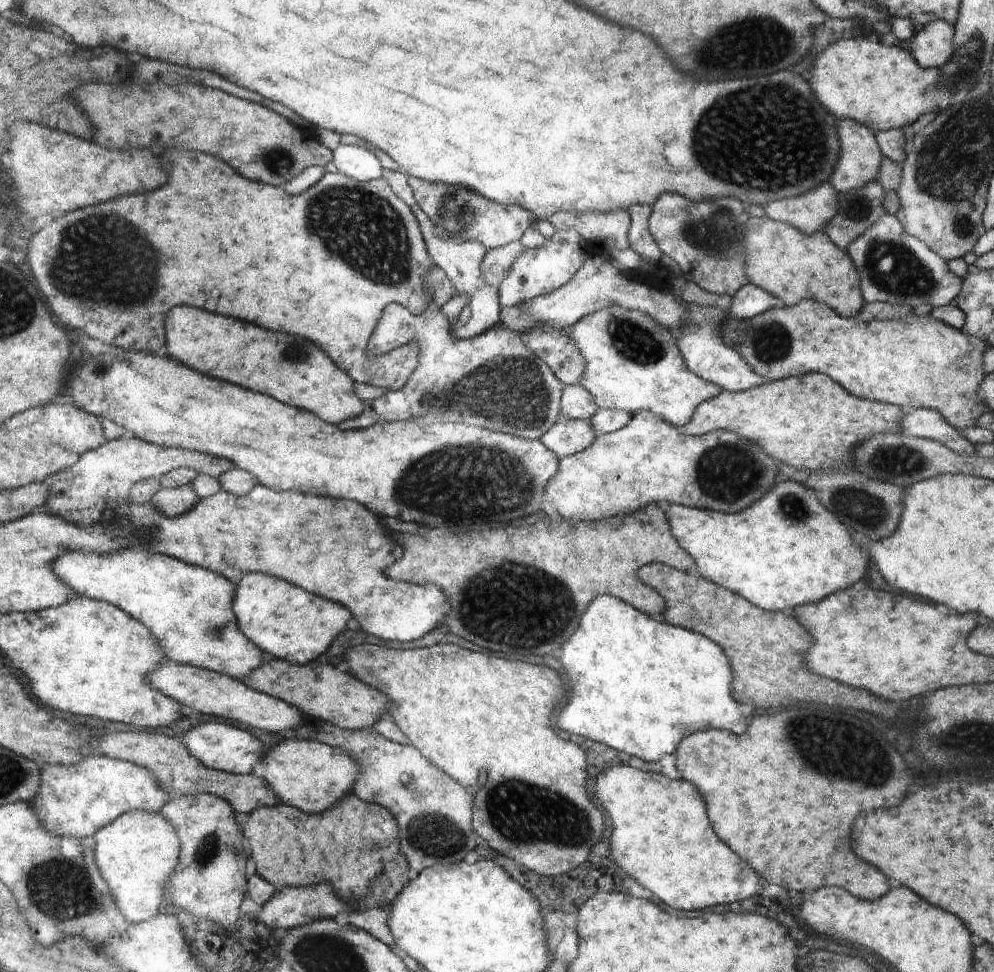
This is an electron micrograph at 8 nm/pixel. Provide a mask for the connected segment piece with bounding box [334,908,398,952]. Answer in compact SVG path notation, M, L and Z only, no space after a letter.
M384 908L369 909L368 911L356 912L352 909L340 911L334 917L338 924L349 924L357 929L368 931L375 939L386 943L394 952L398 951L397 944L394 942L392 933L387 926L389 912Z

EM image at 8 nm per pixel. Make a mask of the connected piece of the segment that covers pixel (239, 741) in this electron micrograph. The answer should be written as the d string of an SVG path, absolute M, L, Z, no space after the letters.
M208 721L190 730L184 739L192 754L209 767L232 774L247 775L252 773L256 764L260 762L260 752L264 754L264 744L246 732L241 727L228 722Z

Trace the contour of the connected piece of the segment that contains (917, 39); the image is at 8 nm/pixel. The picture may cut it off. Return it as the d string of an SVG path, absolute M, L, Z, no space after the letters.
M933 20L912 38L913 56L924 67L942 68L954 55L954 33L952 23Z

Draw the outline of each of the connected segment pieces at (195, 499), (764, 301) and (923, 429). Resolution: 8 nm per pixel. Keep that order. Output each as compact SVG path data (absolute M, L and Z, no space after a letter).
M189 484L177 489L163 488L154 496L152 503L169 517L179 517L196 508L200 504L200 496L194 485Z
M752 282L732 298L733 304L730 312L742 314L748 319L764 314L766 311L782 309L786 306L781 300L774 298L773 294L766 292Z
M908 409L901 422L901 432L940 441L955 453L976 455L975 446L953 426L943 413L932 409Z

